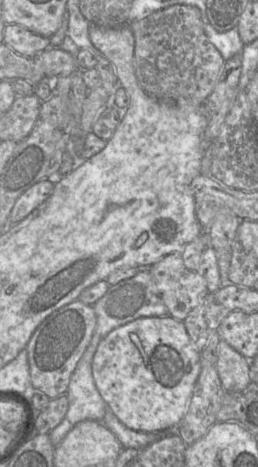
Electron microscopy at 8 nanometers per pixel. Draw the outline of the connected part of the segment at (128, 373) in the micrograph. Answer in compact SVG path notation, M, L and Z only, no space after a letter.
M170 315L141 317L116 327L99 342L92 362L92 372L95 385L100 395L106 402L108 409L111 410L116 417L128 428L148 433L172 433L172 431L176 430L176 427L186 413L187 405L193 394L193 390L201 372L201 368L202 363L200 352L192 343L183 321L179 321Z

